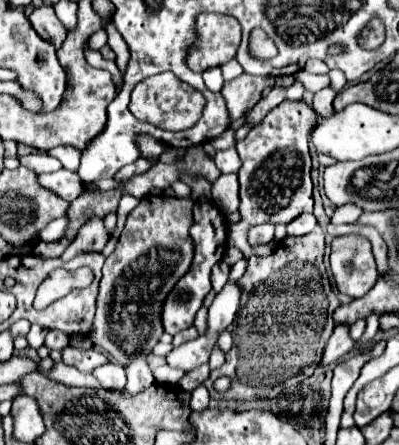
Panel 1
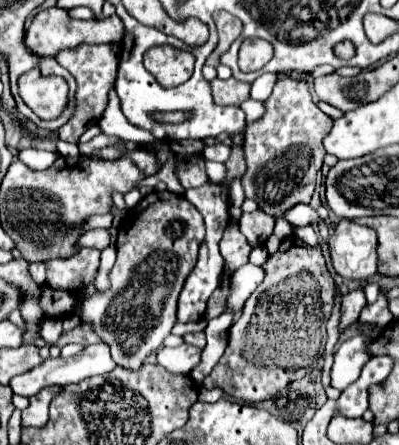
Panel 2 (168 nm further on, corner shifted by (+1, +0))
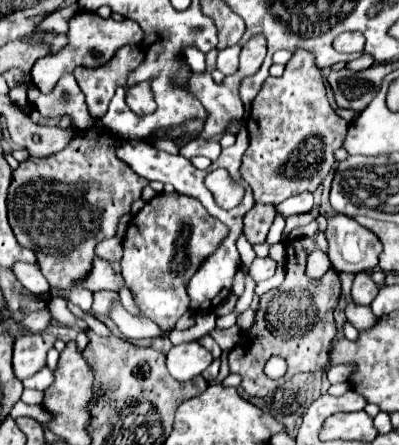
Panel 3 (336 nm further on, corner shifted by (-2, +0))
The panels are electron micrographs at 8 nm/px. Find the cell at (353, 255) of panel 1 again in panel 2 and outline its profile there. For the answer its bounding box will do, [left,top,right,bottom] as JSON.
[329,220,377,280]

